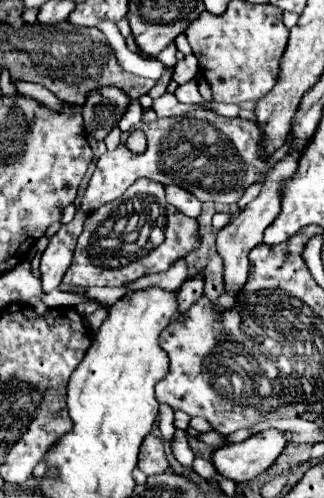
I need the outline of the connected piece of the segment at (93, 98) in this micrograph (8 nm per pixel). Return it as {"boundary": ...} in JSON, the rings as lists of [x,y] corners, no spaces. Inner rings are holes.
{"boundary":[[[104,86],[88,92],[82,108],[84,132],[96,142],[102,142],[112,126],[124,116],[130,104],[130,96],[118,86]]]}

